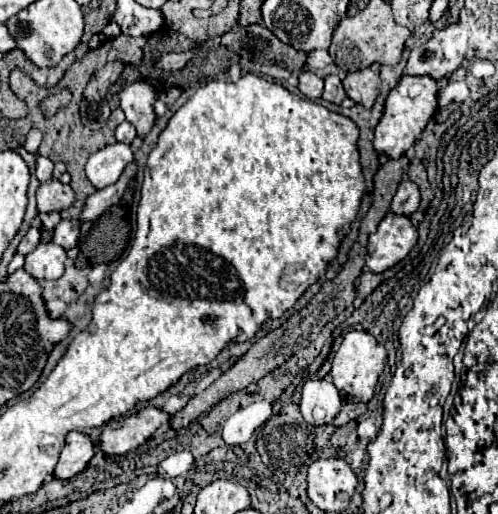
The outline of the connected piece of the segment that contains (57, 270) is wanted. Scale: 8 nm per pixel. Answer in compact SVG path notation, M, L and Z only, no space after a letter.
M48 242L38 244L38 248L26 256L24 270L36 280L56 280L64 274L64 262L66 250L62 246Z

